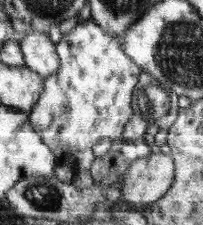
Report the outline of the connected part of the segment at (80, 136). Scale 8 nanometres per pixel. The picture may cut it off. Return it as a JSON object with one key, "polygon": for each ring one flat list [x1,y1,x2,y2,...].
{"polygon":[[92,17,79,21,62,37,57,47,62,67,55,75,45,79,43,95,30,115,31,125,43,136,43,141,54,150,58,161,67,163,73,172,91,172,95,162,93,147,103,137,112,140,121,139,131,117,135,115,133,93,141,79,142,69,127,55,121,37,107,32]]}

